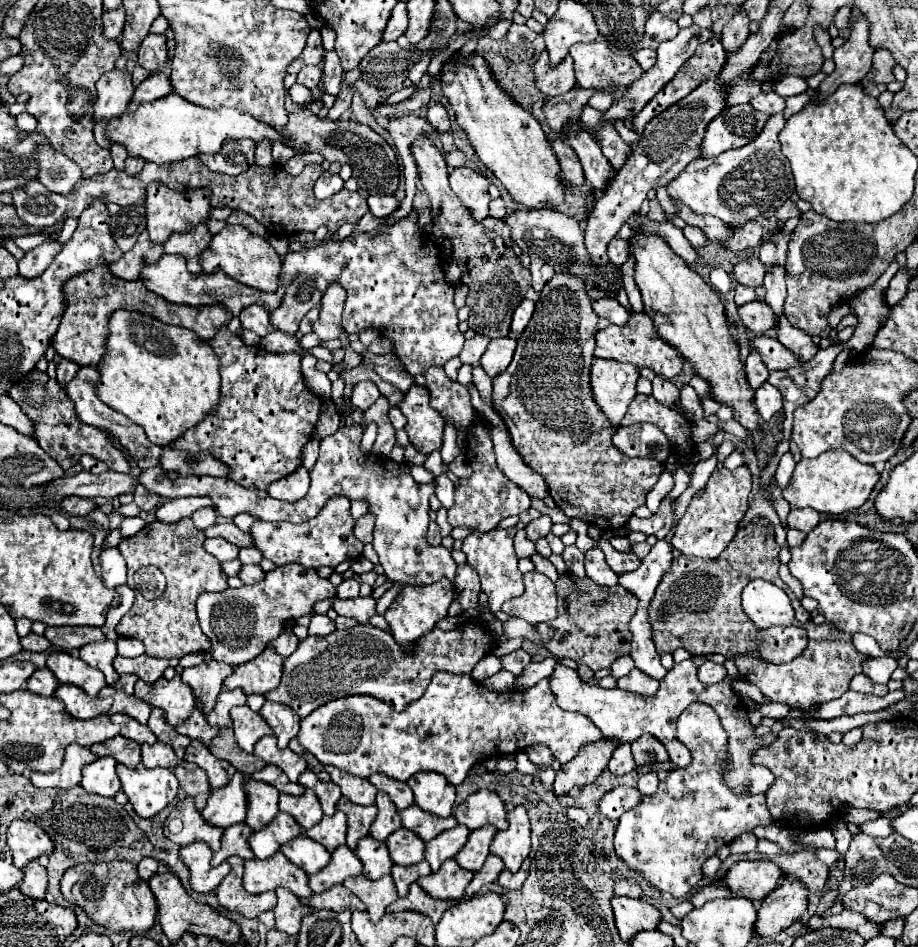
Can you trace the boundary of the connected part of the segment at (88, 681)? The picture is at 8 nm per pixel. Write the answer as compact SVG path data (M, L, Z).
M50 652L46 666L58 678L58 682L74 684L88 696L98 696L98 692L106 686L102 672L68 652Z

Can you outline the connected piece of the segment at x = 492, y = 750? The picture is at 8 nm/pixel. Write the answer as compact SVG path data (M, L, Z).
M436 672L420 700L407 705L401 712L388 708L382 700L376 700L372 696L338 698L320 706L310 716L300 720L300 732L296 738L324 766L332 764L360 778L368 778L370 774L378 772L388 778L408 782L408 778L418 772L438 772L438 774L444 774L452 786L458 786L462 784L462 780L466 778L472 766L488 758L502 758L506 754L518 752L518 748L524 750L532 744L546 744L552 750L552 754L560 760L560 764L566 764L578 754L578 750L584 744L596 742L602 736L598 728L586 716L580 716L576 712L566 712L556 704L548 688L548 678L540 680L536 686L528 690L522 690L522 692L512 690L512 692L500 694L472 680L472 676Z

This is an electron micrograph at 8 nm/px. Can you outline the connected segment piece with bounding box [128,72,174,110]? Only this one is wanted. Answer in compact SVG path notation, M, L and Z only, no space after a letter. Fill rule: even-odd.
M156 72L156 74L150 74L140 86L136 86L136 92L134 92L134 98L130 102L130 110L136 110L140 104L144 102L152 102L152 100L158 100L158 98L164 98L168 94L172 94L172 84L170 84L170 78L162 72Z

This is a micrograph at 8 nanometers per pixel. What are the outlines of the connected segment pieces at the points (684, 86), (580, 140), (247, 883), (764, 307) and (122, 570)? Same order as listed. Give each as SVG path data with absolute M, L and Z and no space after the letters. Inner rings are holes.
M712 38L700 48L696 48L696 56L688 58L680 72L644 106L644 110L634 118L634 130L642 134L642 128L662 110L672 106L674 102L682 100L688 92L692 92L700 82L704 82L710 76L720 74L720 70L726 64L726 52L722 48L722 42Z
M580 130L568 134L568 144L574 148L574 152L580 158L586 182L592 186L594 192L604 194L610 182L614 180L614 168L608 164L608 160L604 160L600 146L592 140L588 132L580 132Z
M276 852L268 860L244 862L244 888L250 894L262 894L266 890L276 890L278 886L294 892L298 898L312 896L308 874L284 858L282 852Z
M750 302L738 308L738 314L744 326L756 334L764 334L776 328L776 316L772 316L772 308L766 302Z
M104 548L104 552L100 554L100 562L102 562L102 580L108 588L116 588L126 582L126 564L116 548Z

